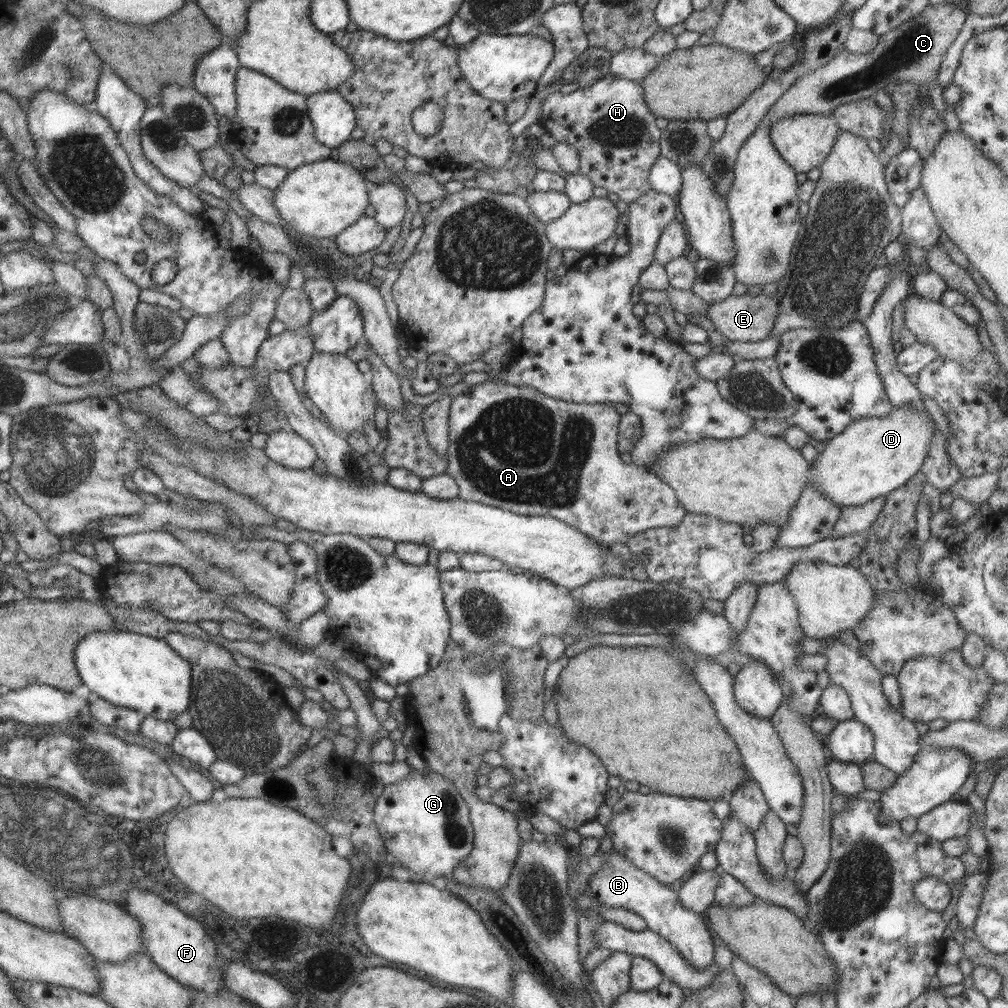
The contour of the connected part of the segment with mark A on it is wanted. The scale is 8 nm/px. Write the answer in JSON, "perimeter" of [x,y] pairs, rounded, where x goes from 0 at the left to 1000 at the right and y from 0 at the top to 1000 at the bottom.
{"perimeter":[[[493,377],[480,378],[473,382],[468,382],[462,391],[450,392],[447,396],[444,409],[444,443],[442,448],[444,459],[441,469],[451,477],[453,485],[455,485],[453,493],[456,496],[498,504],[498,506],[520,512],[547,512],[598,541],[603,541],[607,538],[619,539],[625,531],[628,532],[628,530],[638,528],[644,524],[670,523],[674,521],[681,507],[670,493],[670,488],[666,483],[660,480],[644,464],[629,461],[627,458],[619,459],[614,455],[615,450],[612,450],[611,445],[614,420],[615,411],[610,407],[609,400],[570,401],[545,395],[538,389],[519,381],[509,383]]]}

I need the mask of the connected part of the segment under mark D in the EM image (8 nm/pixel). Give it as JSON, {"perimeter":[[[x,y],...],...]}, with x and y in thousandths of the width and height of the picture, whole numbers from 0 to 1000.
{"perimeter":[[[885,405],[876,415],[854,415],[841,421],[830,433],[823,435],[808,459],[802,464],[800,480],[809,483],[814,493],[824,496],[828,503],[853,502],[870,492],[879,492],[893,484],[913,466],[915,456],[919,453],[922,436],[927,428],[922,411],[909,405]]]}

